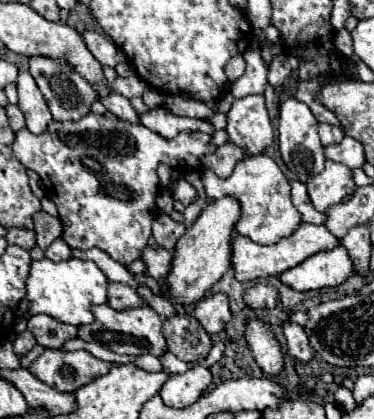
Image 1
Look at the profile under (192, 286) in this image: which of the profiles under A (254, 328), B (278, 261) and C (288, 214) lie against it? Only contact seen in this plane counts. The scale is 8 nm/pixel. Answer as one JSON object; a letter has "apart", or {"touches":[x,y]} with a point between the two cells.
{"A":"apart","B":{"touches":[231,251]},"C":{"touches":[239,204]}}

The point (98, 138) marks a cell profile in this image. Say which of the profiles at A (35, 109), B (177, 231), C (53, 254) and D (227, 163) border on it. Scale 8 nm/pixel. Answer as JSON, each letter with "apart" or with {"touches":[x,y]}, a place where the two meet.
{"A":{"touches":[38,134]},"B":{"touches":[153,223]},"C":{"touches":[65,242]},"D":{"touches":[203,155]}}

